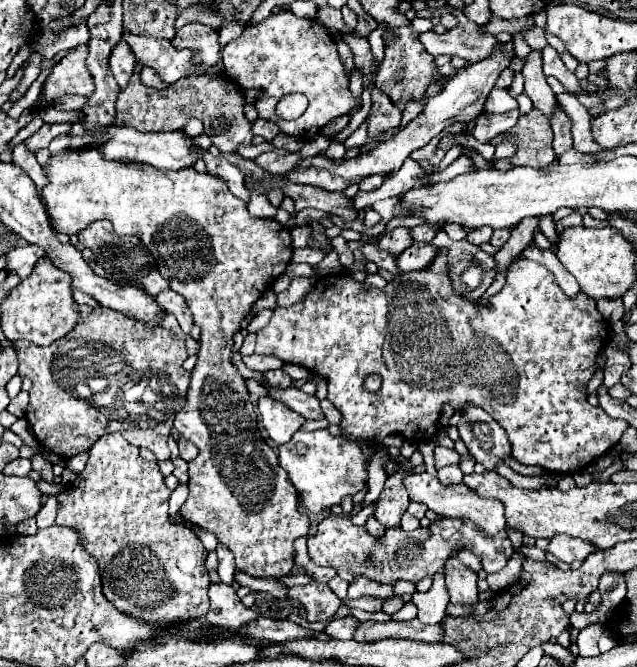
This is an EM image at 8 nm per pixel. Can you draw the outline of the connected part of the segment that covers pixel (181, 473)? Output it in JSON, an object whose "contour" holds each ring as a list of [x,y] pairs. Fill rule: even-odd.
{"contour":[[[178,457],[173,460],[175,465],[175,469],[173,471],[173,475],[176,476],[180,481],[180,483],[187,483],[188,482],[188,464],[182,458]]]}

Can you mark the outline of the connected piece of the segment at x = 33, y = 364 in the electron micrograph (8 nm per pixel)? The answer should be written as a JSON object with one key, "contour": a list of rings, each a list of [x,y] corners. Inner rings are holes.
{"contour":[[[80,305],[78,311],[80,319],[76,327],[66,337],[62,337],[62,341],[54,341],[52,347],[30,345],[28,341],[14,343],[18,349],[18,371],[22,377],[32,379],[32,389],[28,391],[30,405],[26,419],[30,421],[38,443],[60,457],[74,457],[80,451],[90,449],[102,435],[120,431],[128,443],[150,449],[158,461],[170,459],[170,449],[166,445],[168,433],[172,431],[174,413],[178,413],[178,409],[186,401],[184,395],[190,383],[190,373],[182,369],[188,353],[184,347],[184,333],[176,317],[166,313],[164,319],[154,325],[132,319],[120,311],[112,311],[102,305]],[[134,385],[154,385],[154,405],[128,401],[126,391]]]}

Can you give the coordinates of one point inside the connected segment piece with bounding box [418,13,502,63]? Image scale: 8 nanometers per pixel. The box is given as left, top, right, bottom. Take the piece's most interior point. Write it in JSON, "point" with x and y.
{"point":[467,40]}

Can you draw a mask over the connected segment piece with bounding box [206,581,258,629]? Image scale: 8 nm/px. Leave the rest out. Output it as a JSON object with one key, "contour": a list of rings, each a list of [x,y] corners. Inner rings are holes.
{"contour":[[[222,581],[212,583],[208,595],[210,595],[210,611],[208,611],[206,619],[214,625],[236,629],[236,627],[248,625],[250,621],[254,621],[254,617],[258,617],[256,611],[242,605],[242,601],[236,595],[236,591],[232,589],[232,585],[226,585]]]}

